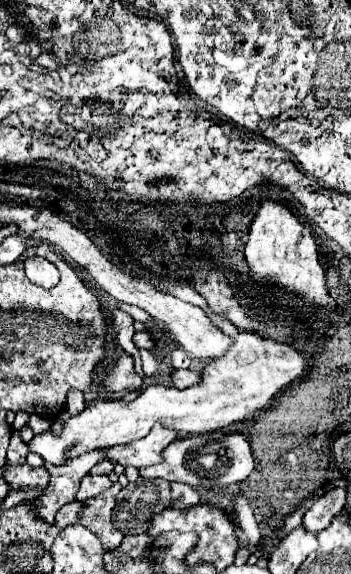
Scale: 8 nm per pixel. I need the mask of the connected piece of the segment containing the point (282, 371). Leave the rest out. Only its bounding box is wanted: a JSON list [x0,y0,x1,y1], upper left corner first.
[30,332,306,464]

